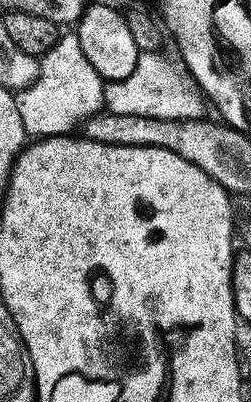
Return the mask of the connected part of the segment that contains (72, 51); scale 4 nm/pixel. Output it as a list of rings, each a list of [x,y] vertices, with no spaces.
[[[62,35],[41,60],[41,79],[17,96],[19,114],[23,118],[25,135],[29,138],[48,138],[66,135],[73,127],[99,115],[105,108],[106,81],[87,62],[83,46],[76,35]]]

